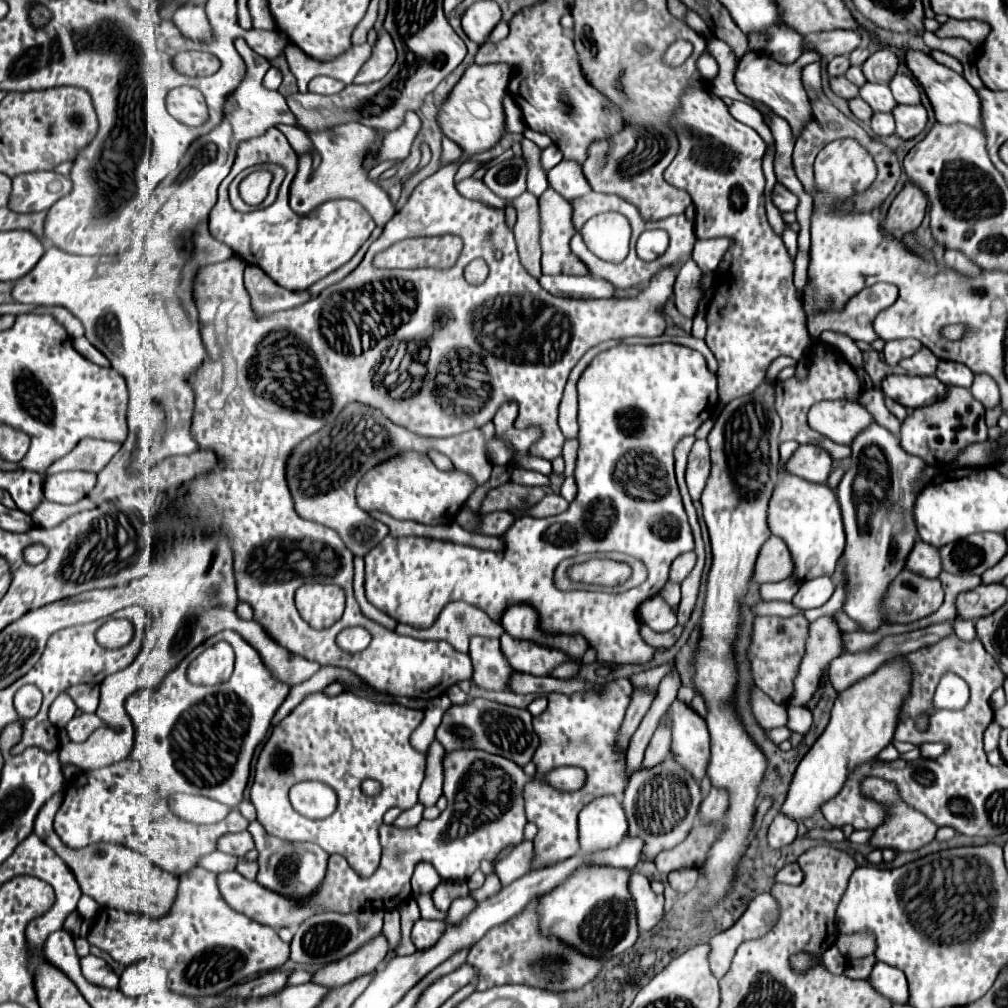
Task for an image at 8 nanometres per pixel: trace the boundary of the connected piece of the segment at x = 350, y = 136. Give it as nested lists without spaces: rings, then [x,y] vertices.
[[[343,122],[339,126],[331,126],[325,130],[309,132],[309,140],[313,142],[313,148],[317,156],[311,152],[305,152],[299,156],[299,170],[291,183],[289,204],[297,214],[309,214],[309,210],[317,208],[317,204],[333,200],[333,198],[351,198],[357,200],[369,210],[377,226],[385,226],[395,216],[395,204],[391,202],[389,192],[379,184],[369,180],[365,172],[361,172],[361,166],[357,166],[357,154],[369,146],[369,138],[373,138],[377,130],[363,126],[359,122]]]

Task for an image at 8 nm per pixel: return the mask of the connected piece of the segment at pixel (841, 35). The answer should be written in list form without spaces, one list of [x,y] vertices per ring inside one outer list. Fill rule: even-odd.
[[[831,30],[817,34],[817,46],[813,42],[807,42],[807,50],[815,48],[823,58],[833,58],[853,52],[861,42],[863,36],[855,30]]]

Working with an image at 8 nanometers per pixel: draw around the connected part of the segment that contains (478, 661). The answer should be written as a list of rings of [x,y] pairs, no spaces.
[[[471,638],[469,656],[473,660],[473,684],[485,690],[511,692],[509,682],[515,670],[505,662],[497,638]]]

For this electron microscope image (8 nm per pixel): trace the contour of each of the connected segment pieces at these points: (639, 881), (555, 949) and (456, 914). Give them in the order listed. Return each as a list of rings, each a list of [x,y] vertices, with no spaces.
[[[631,872],[629,892],[631,892],[631,898],[635,902],[639,932],[651,930],[663,916],[663,896],[657,896],[649,888],[649,880],[639,872]]]
[[[537,902],[507,922],[505,926],[497,926],[497,930],[489,930],[473,950],[469,950],[467,962],[477,968],[479,980],[477,990],[487,990],[493,986],[503,984],[529,984],[535,988],[551,990],[551,992],[565,992],[577,990],[585,986],[591,978],[597,976],[601,970],[601,960],[595,958],[581,958],[581,954],[573,954],[573,950],[563,950],[557,942],[549,942],[549,938],[537,938],[537,918],[533,918],[533,910]]]
[[[457,898],[457,900],[453,900],[453,904],[451,904],[451,908],[449,908],[449,916],[447,916],[447,924],[449,922],[459,922],[465,914],[469,914],[469,910],[473,910],[473,906],[475,906],[477,902],[473,900],[473,898]]]

